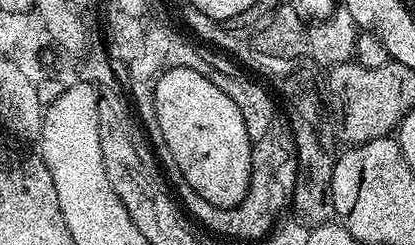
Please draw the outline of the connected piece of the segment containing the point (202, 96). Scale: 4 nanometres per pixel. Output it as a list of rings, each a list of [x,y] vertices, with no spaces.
[[[175,67],[155,87],[155,128],[161,132],[175,169],[207,203],[231,208],[248,195],[252,147],[245,116],[233,100],[199,71]]]

